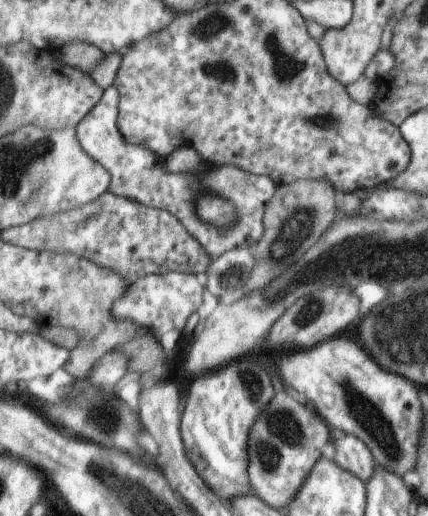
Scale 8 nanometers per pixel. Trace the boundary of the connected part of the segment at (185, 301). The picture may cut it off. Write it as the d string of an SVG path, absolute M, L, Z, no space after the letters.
M181 271L149 275L130 285L127 295L113 307L113 315L117 321L133 321L141 327L151 329L170 356L180 345L179 339L187 319L201 305L203 291L205 287L195 275L185 275Z

